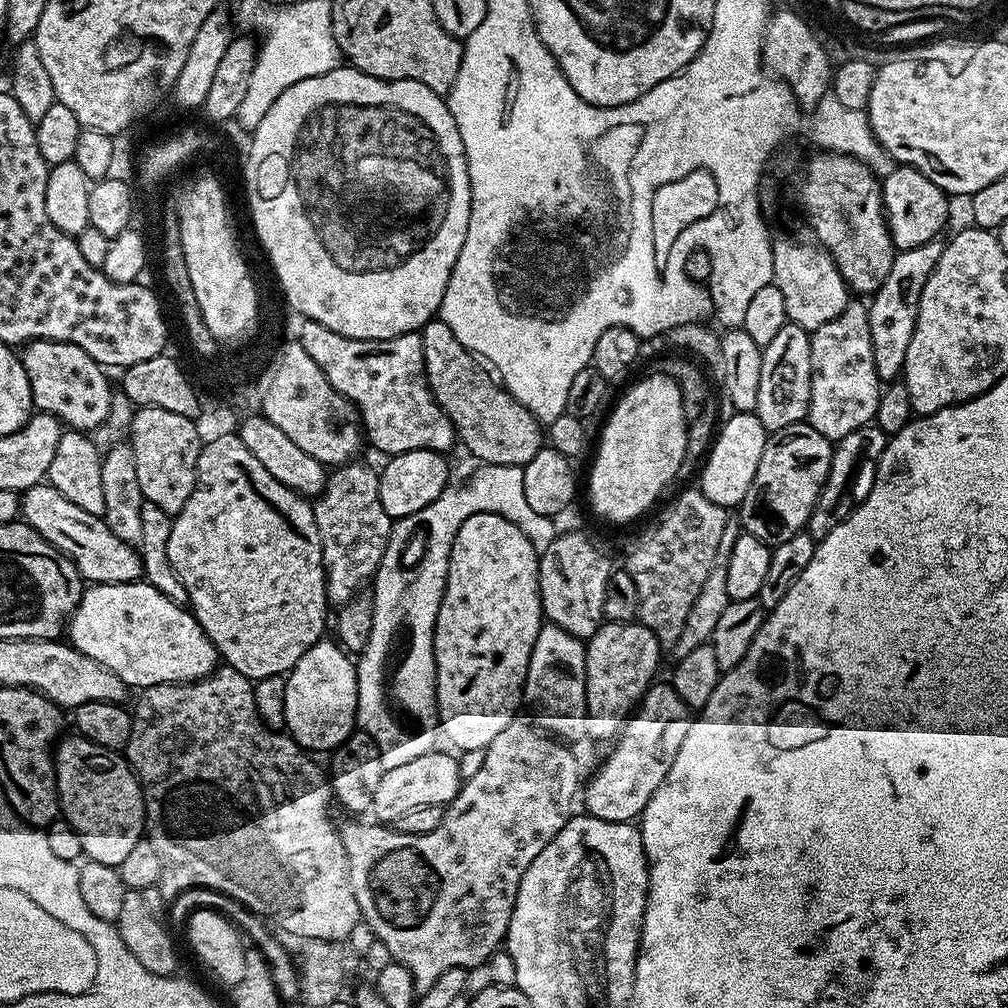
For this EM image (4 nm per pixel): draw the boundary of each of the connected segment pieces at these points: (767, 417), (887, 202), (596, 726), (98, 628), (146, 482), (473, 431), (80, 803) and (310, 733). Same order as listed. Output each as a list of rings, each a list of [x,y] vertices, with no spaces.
[[[791,322],[784,324],[778,335],[762,348],[762,374],[758,378],[758,402],[755,416],[760,419],[764,431],[775,434],[786,426],[801,423],[807,417],[812,389],[812,337],[802,326]]]
[[[907,166],[893,167],[888,177],[883,177],[880,193],[884,199],[884,217],[893,249],[917,248],[941,235],[948,220],[949,193],[943,192],[926,174]]]
[[[605,622],[595,634],[588,637],[584,653],[589,737],[604,740],[607,736],[615,737],[623,729],[630,713],[644,699],[644,693],[657,679],[656,667],[660,664],[660,651],[660,639],[639,622]]]
[[[147,582],[85,587],[66,625],[66,640],[82,654],[94,658],[94,662],[106,666],[106,670],[118,674],[118,678],[122,678],[132,690],[153,688],[159,684],[187,684],[209,675],[218,664],[214,642],[210,642],[206,630],[202,630],[191,611],[185,605],[170,602],[166,594]]]
[[[137,407],[133,414],[130,445],[134,452],[141,494],[147,503],[170,514],[180,512],[196,488],[196,467],[202,447],[196,426],[196,420],[174,414],[174,410]]]
[[[429,320],[419,333],[424,373],[432,397],[450,418],[459,443],[464,443],[469,454],[480,459],[481,465],[528,464],[530,458],[534,458],[534,454],[538,454],[538,450],[546,444],[546,432],[541,421],[537,420],[534,414],[530,414],[530,410],[526,410],[522,402],[515,400],[507,388],[497,383],[493,373],[473,353],[464,348],[462,342],[458,342],[454,330],[450,330],[450,326],[446,326],[444,320]]]
[[[72,734],[69,740],[61,739],[55,745],[54,759],[60,811],[63,819],[78,830],[84,856],[118,866],[146,829],[144,797],[127,759],[120,752],[111,752],[79,734]]]
[[[328,638],[302,654],[287,673],[284,725],[287,733],[305,751],[333,751],[356,728],[357,672],[355,661],[340,645]]]

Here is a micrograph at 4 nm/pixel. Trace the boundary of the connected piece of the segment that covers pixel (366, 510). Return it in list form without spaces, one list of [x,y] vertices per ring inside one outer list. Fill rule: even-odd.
[[[349,462],[333,467],[327,473],[324,488],[312,504],[322,542],[324,585],[329,601],[336,606],[354,598],[367,585],[364,583],[367,580],[369,583],[375,577],[386,554],[394,523],[393,517],[382,510],[377,469],[372,469],[368,464],[356,463]]]

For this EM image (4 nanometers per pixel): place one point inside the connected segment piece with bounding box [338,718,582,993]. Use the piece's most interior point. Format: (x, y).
(439, 901)

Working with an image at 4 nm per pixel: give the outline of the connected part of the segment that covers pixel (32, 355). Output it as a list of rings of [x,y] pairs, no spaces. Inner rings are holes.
[[[32,340],[19,353],[30,382],[32,406],[36,412],[49,412],[61,425],[91,434],[107,418],[114,389],[108,385],[109,373],[82,346],[70,342]],[[108,375],[108,376],[107,376]]]

